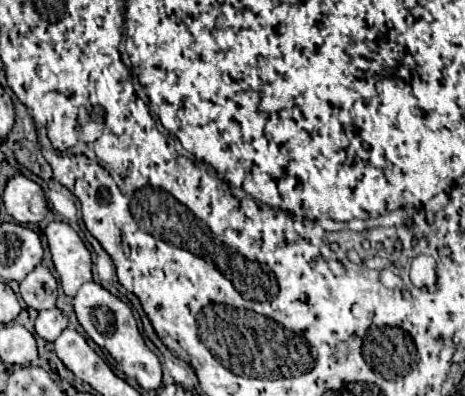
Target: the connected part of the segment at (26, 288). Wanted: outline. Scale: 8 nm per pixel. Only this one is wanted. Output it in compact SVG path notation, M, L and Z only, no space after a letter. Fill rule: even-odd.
M37 265L21 283L19 283L19 291L23 301L41 311L41 309L51 309L55 307L55 299L57 299L57 281L51 275L51 271L43 265Z

